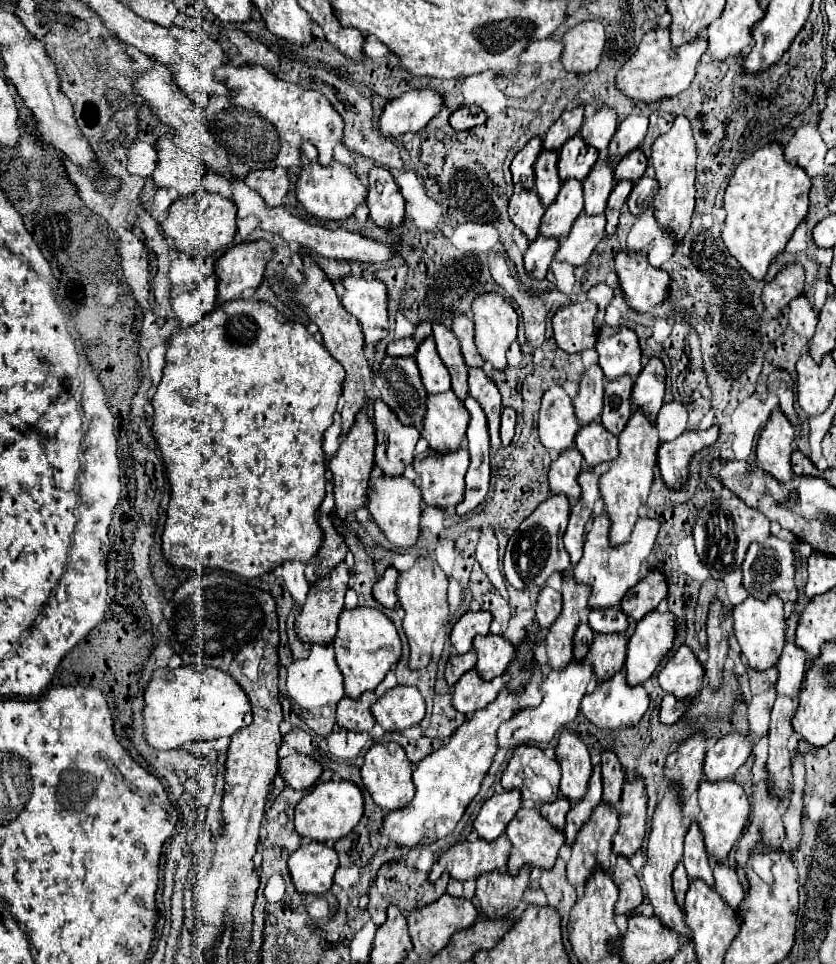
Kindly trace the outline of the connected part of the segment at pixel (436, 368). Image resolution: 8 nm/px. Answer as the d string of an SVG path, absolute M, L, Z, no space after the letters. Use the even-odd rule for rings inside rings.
M433 335L423 339L423 345L417 347L415 359L417 359L421 379L423 379L427 393L443 393L443 391L451 389L451 379L449 379L449 373L447 373L443 361L439 359Z

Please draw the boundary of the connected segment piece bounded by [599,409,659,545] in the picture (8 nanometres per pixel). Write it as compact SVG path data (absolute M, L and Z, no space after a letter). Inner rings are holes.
M635 409L631 419L625 425L625 431L619 435L619 457L611 461L611 467L607 473L601 475L599 479L599 489L601 497L605 499L605 509L611 517L611 533L609 541L615 543L625 543L635 527L639 507L647 501L649 489L653 483L653 465L657 461L657 449L659 449L659 437L655 431L655 423L643 415L643 411Z

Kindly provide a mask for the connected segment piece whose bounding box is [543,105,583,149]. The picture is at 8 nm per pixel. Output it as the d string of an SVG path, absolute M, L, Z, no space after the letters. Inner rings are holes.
M583 105L567 109L553 123L553 127L549 127L549 131L543 139L543 149L559 149L569 137L575 137L579 133L581 123L583 123Z

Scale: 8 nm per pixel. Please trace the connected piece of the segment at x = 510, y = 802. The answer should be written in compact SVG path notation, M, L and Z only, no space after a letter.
M505 791L495 793L491 799L485 801L481 807L473 827L479 837L485 841L495 841L509 825L509 821L515 817L515 813L521 807L521 795L519 791Z

